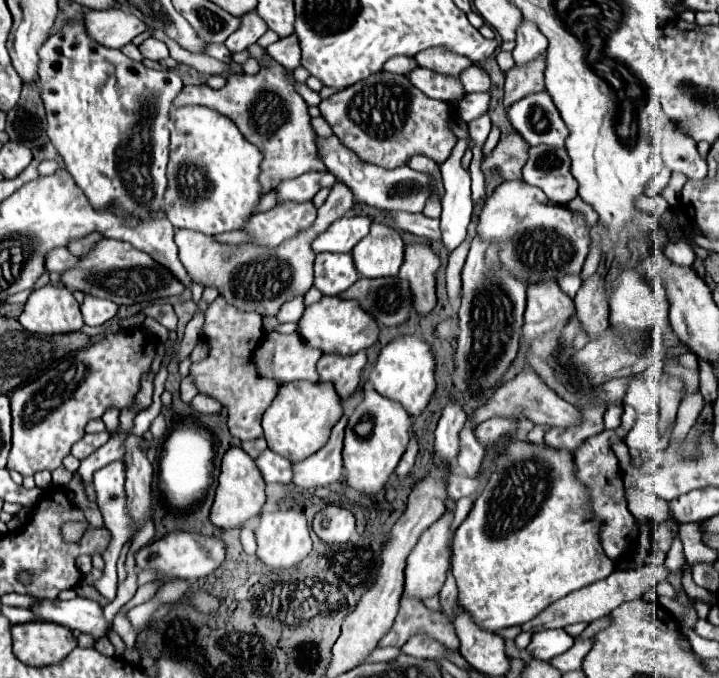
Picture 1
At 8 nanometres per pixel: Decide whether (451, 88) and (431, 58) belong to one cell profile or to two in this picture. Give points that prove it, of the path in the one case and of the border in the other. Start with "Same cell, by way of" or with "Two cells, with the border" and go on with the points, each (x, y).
Two cells, with the border (417, 66), (420, 66), (421, 68), (434, 70), (436, 73), (441, 73), (442, 75), (447, 75), (455, 78), (460, 77)

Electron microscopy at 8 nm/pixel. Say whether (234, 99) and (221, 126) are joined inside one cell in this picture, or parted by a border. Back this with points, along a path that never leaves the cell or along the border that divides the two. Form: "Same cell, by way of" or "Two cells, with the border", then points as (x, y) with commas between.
Two cells, with the border (173, 106), (203, 105), (219, 111), (222, 115), (226, 115), (238, 127), (244, 139), (258, 147), (263, 155), (262, 163)

